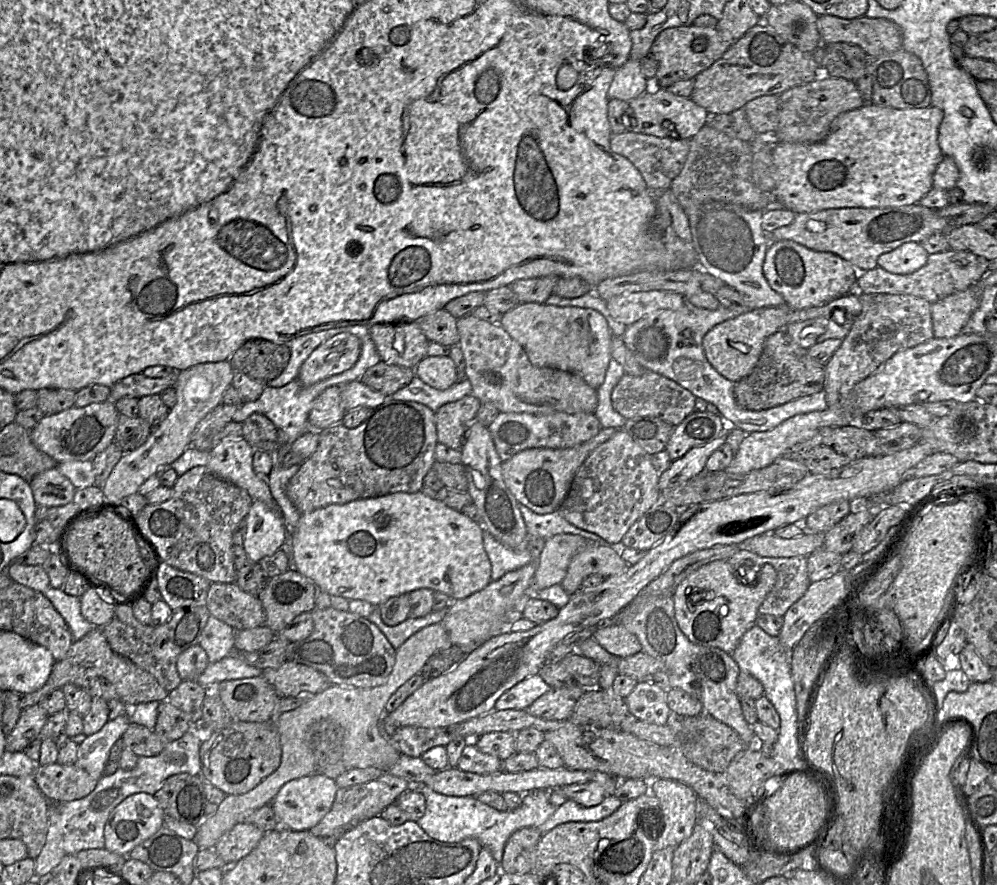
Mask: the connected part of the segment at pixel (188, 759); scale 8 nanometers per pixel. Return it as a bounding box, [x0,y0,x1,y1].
[56,727,203,855]

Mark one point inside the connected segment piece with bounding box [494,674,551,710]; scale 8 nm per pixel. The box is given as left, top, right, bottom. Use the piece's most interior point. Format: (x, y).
(523, 694)

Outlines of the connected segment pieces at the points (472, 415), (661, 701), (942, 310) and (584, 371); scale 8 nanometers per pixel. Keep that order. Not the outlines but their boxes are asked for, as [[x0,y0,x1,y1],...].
[[435,394,480,452],[625,682,669,725],[931,281,981,338],[500,304,612,389]]

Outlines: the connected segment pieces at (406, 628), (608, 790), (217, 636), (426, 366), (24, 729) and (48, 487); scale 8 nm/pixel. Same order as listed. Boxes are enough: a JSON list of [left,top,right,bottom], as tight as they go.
[[367,607,448,649],[559,773,621,807],[199,616,237,663],[415,356,458,390],[6,704,48,752],[29,467,76,506]]

